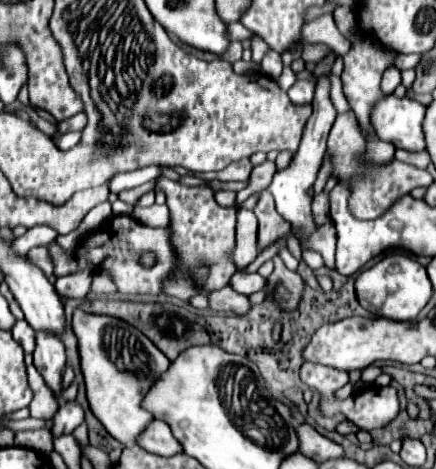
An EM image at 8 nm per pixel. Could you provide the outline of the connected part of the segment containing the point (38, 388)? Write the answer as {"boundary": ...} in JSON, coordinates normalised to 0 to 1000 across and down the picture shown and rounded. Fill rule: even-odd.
{"boundary":[[[64,778],[60,791],[64,791],[69,829],[73,829],[73,838],[78,838],[78,851],[73,851],[73,859],[64,864],[69,889],[115,893],[115,889],[128,881],[128,872],[133,872],[133,851],[128,851],[124,838],[106,825],[96,800],[83,791],[78,778]]]}

